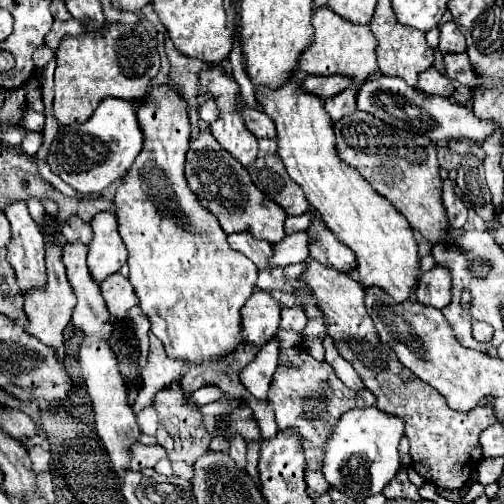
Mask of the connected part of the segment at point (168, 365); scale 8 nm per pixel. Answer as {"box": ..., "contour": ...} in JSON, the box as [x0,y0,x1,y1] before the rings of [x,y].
{"box":[133,331,185,414],"contour":[[[149,331],[149,359],[147,359],[147,367],[140,370],[143,387],[133,405],[134,413],[137,414],[145,405],[151,404],[157,391],[177,381],[183,373],[183,367],[185,367],[185,361],[171,359],[165,353],[163,343]]]}

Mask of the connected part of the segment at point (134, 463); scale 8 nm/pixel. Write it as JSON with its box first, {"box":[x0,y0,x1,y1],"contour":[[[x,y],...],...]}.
{"box":[127,443,167,471],"contour":[[[135,443],[129,447],[131,451],[131,463],[127,465],[127,469],[133,469],[133,471],[141,471],[145,467],[153,467],[159,459],[165,459],[167,453],[163,453],[163,447],[161,445],[141,445],[141,443]]]}

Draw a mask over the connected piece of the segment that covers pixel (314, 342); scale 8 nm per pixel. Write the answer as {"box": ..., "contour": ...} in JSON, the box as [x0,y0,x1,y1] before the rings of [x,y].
{"box":[305,339,325,361],"contour":[[[307,339],[307,341],[305,341],[305,349],[307,349],[307,353],[311,353],[313,359],[317,359],[317,361],[321,361],[323,355],[325,355],[325,349],[323,349],[323,345],[321,345],[319,339]]]}

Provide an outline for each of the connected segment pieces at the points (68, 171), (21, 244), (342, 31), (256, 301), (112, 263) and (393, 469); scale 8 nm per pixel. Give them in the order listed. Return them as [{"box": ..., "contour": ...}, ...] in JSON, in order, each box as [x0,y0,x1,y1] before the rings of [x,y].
[{"box":[47,97,143,193],"contour":[[[107,97],[99,103],[95,113],[81,125],[59,127],[55,141],[49,147],[47,163],[55,175],[79,193],[101,193],[115,179],[121,179],[133,165],[143,145],[143,133],[135,121],[139,103]]]},{"box":[5,205,47,293],"contour":[[[7,205],[5,215],[11,223],[11,243],[7,245],[7,261],[15,269],[19,293],[41,289],[47,283],[43,233],[31,219],[27,205]]]},{"box":[299,7,379,87],"contour":[[[317,7],[311,23],[315,27],[315,37],[313,37],[313,45],[299,59],[301,71],[305,71],[309,75],[323,75],[323,77],[325,75],[343,75],[343,77],[351,79],[351,83],[355,87],[361,87],[379,71],[377,55],[375,55],[377,41],[367,27],[339,19],[337,13],[333,13],[329,7]]]},{"box":[241,289,281,349],"contour":[[[255,289],[241,309],[243,343],[261,349],[275,337],[279,329],[279,319],[281,319],[279,301],[273,295]]]},{"box":[87,211,127,283],"contour":[[[113,211],[99,213],[99,217],[91,221],[91,227],[95,237],[87,245],[89,247],[87,267],[93,281],[101,283],[127,263],[127,249],[119,237]]]},{"box":[323,407,403,499],"contour":[[[377,407],[347,411],[331,431],[323,453],[323,475],[327,483],[345,493],[349,499],[365,499],[381,493],[383,487],[399,471],[399,441],[403,437],[403,421],[391,417]]]}]

